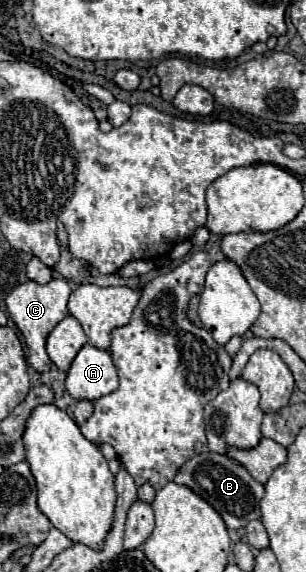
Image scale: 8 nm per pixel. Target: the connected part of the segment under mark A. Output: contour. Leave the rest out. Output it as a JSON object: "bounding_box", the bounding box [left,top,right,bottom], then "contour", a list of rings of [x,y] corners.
{"bounding_box":[66,343,118,401],"contour":[[[86,343],[70,365],[66,377],[66,391],[78,401],[96,401],[116,389],[118,375],[110,351]]]}

